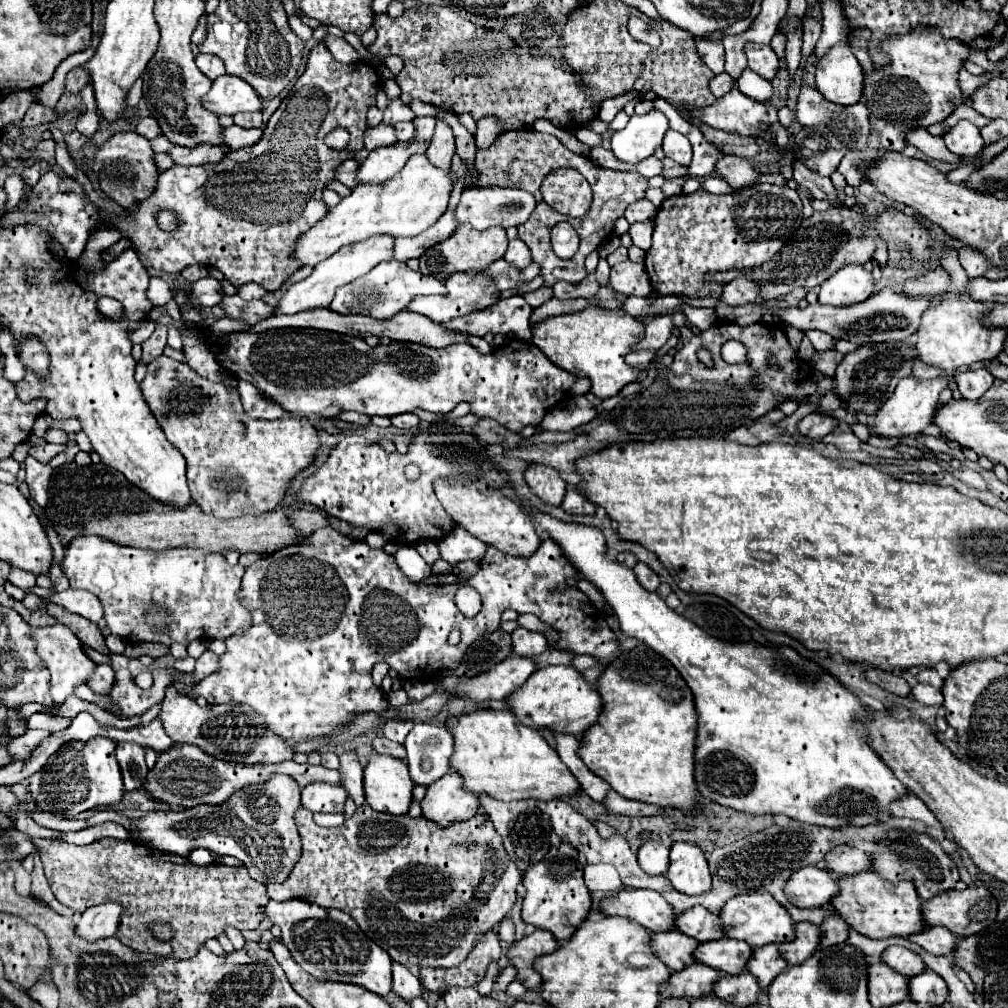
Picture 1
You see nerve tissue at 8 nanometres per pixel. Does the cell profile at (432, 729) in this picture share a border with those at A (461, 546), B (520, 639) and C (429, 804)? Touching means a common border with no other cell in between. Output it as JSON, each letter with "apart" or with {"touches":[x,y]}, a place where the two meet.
{"A":"apart","B":"apart","C":{"touches":[439,778]}}

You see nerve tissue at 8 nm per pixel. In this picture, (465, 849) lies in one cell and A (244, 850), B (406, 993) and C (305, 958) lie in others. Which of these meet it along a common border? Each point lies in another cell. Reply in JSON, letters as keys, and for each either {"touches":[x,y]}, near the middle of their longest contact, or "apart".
{"A":{"touches":[300,849]},"B":{"touches":[405,966]},"C":{"touches":[367,934]}}

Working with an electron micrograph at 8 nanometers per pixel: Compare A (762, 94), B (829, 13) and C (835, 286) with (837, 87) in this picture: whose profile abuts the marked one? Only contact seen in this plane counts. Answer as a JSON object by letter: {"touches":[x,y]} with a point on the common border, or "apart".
{"A":"apart","B":{"touches":[831,49]},"C":"apart"}

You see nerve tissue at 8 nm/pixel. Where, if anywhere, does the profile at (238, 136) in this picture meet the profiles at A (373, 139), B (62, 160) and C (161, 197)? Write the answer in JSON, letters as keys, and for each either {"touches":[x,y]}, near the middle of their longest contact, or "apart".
{"A":"apart","B":"apart","C":{"touches":[253,144]}}

